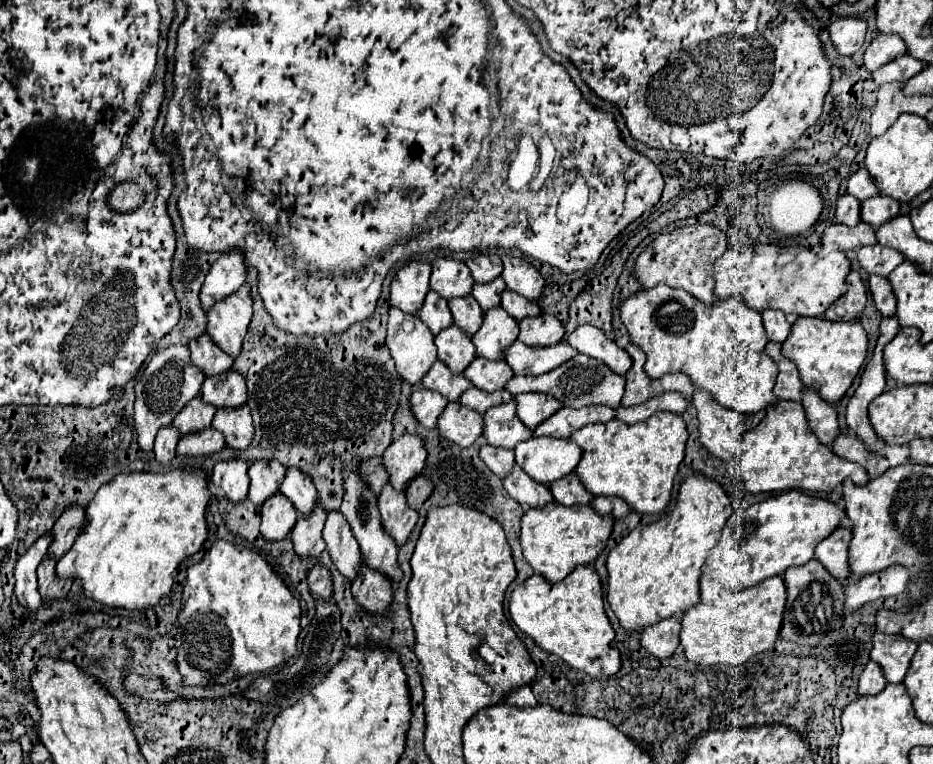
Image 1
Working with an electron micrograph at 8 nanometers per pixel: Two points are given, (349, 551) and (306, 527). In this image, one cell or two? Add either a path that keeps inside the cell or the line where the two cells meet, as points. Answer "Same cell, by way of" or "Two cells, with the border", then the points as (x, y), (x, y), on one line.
Two cells, with the border (326, 551), (325, 539), (323, 538), (322, 533), (324, 530), (324, 525), (328, 513)

